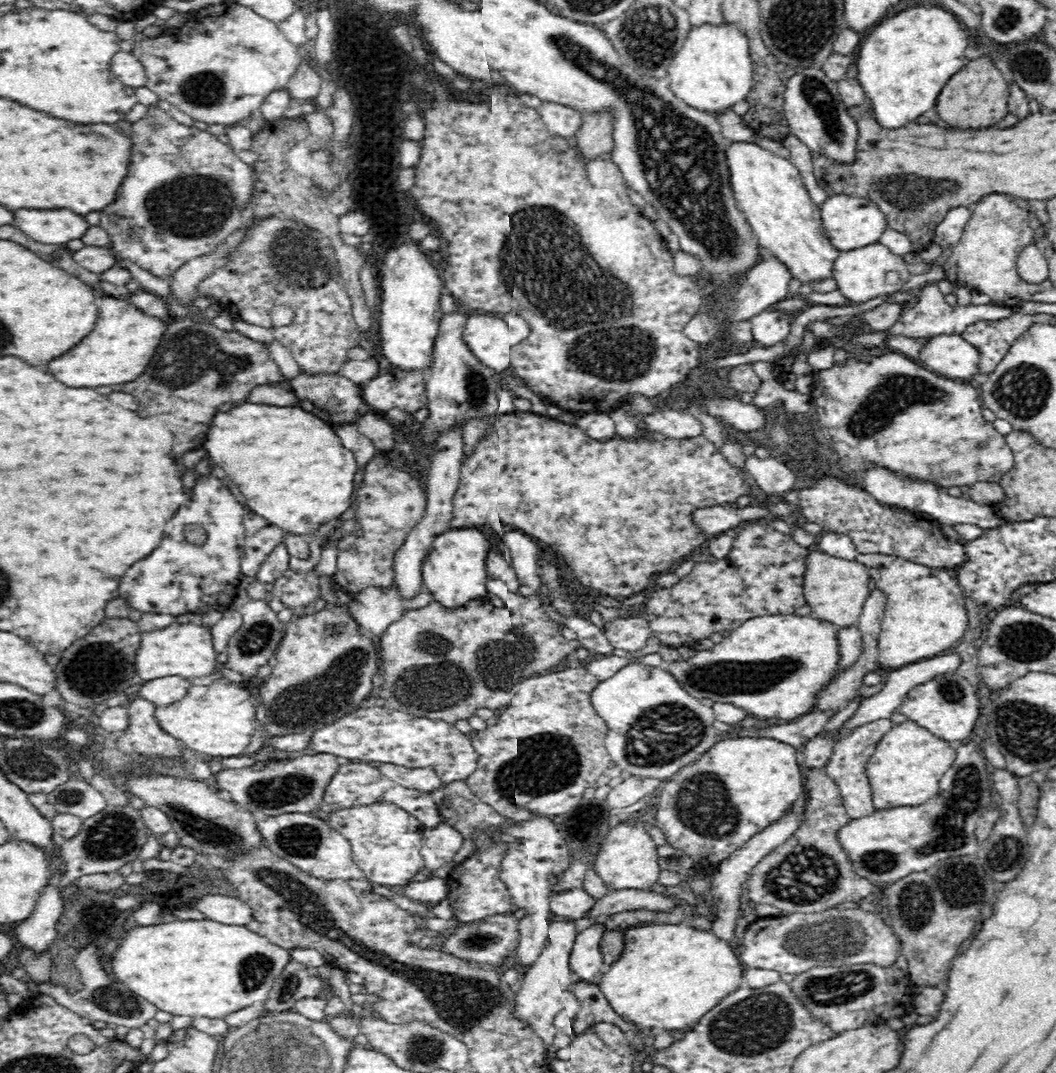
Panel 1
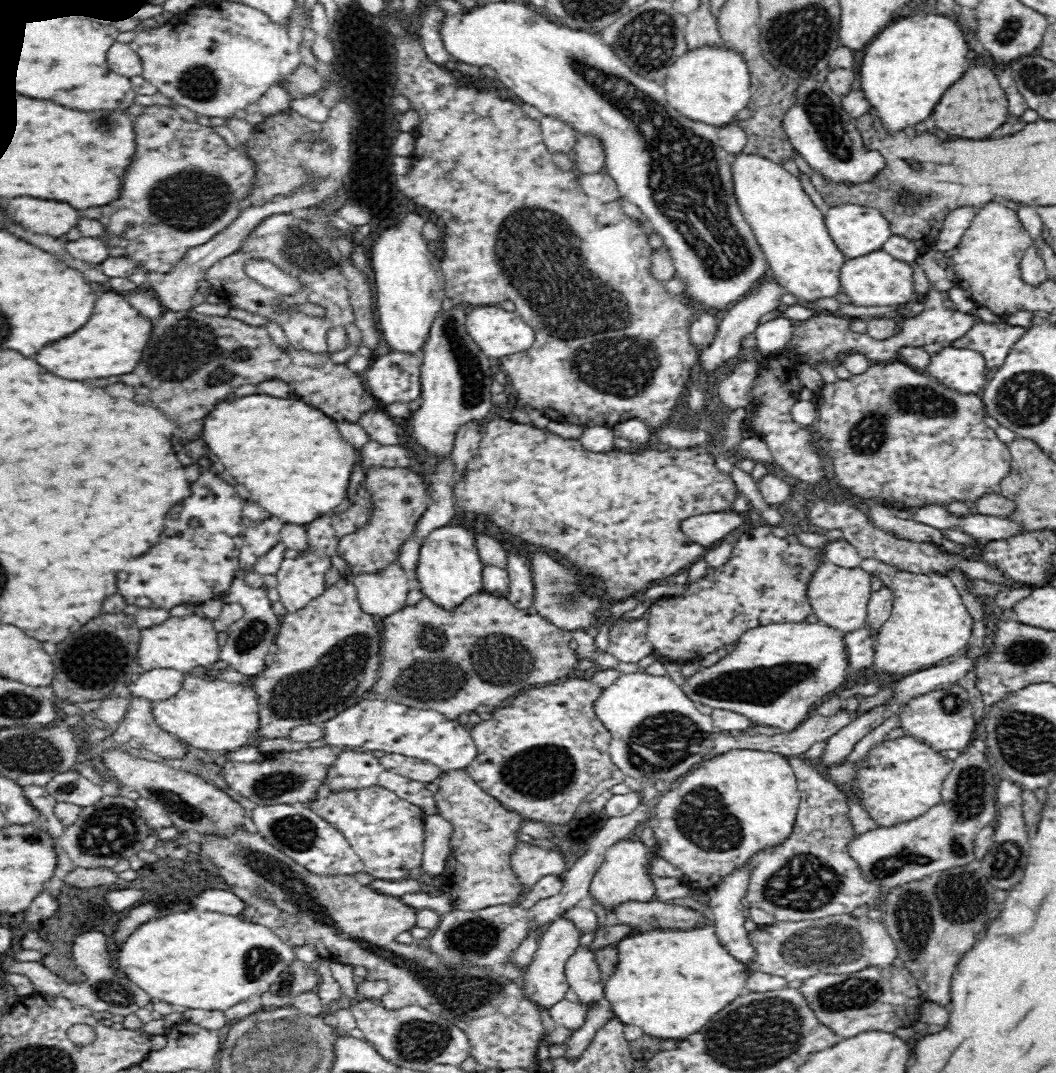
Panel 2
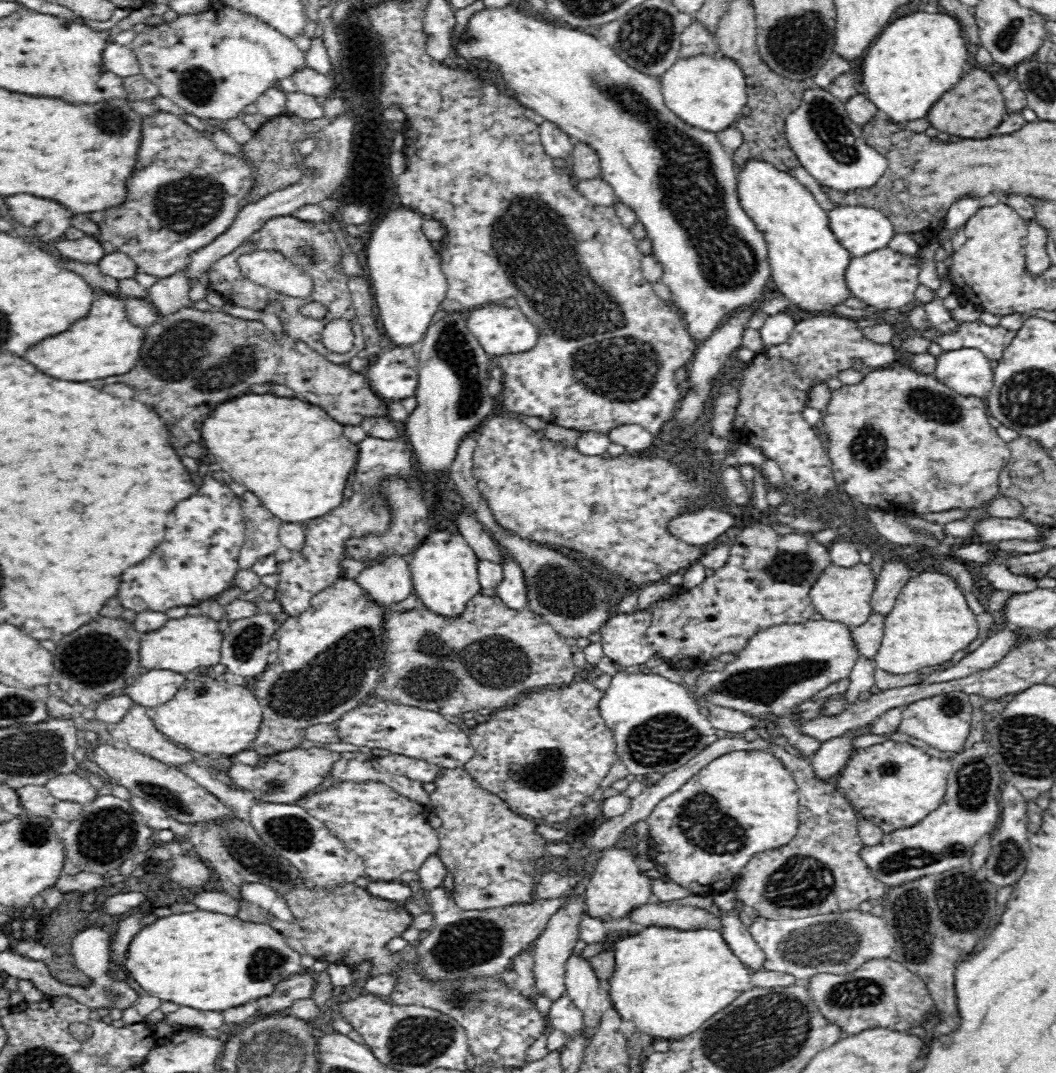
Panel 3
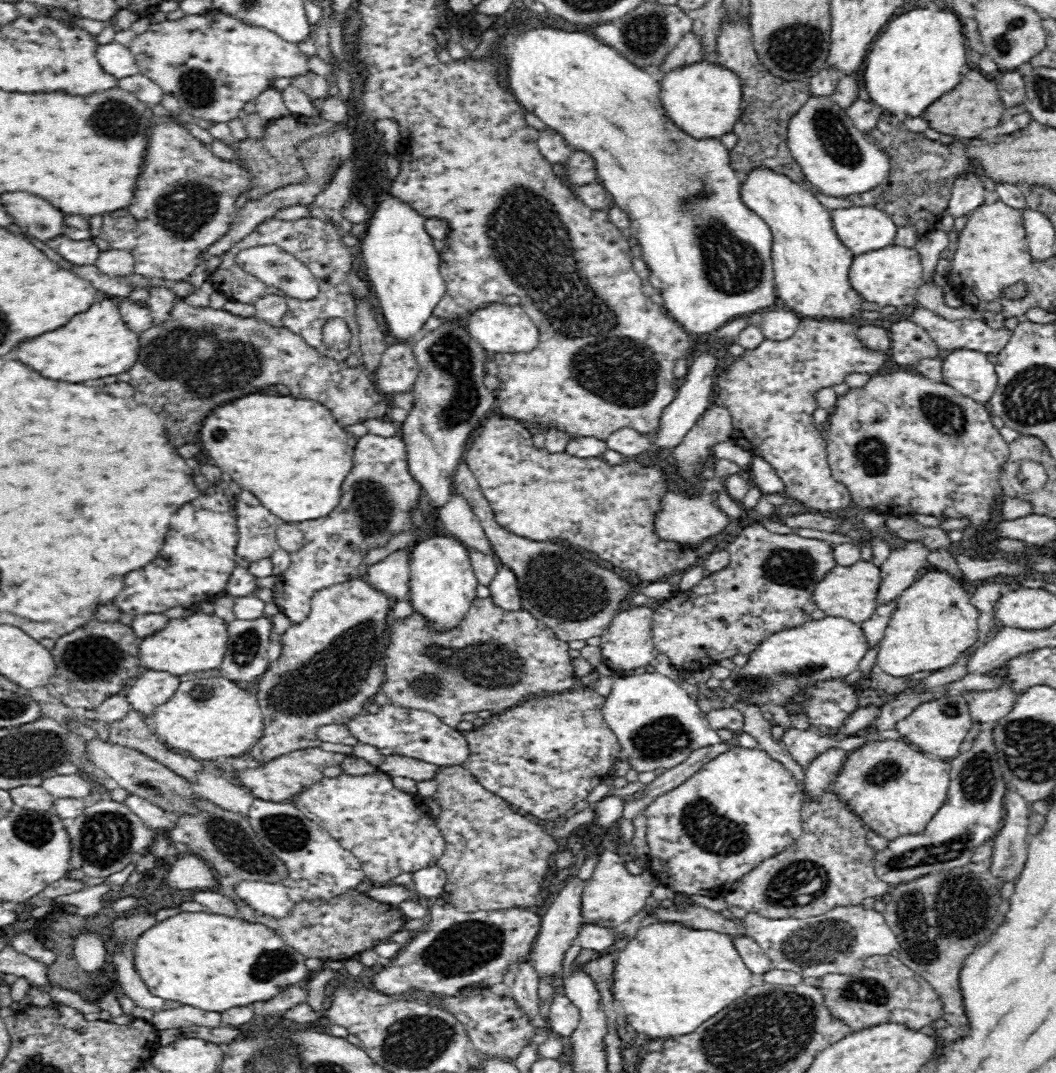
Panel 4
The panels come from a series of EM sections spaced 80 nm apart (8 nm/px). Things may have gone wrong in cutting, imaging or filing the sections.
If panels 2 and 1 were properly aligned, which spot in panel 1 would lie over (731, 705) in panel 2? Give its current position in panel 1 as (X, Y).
(730, 696)

